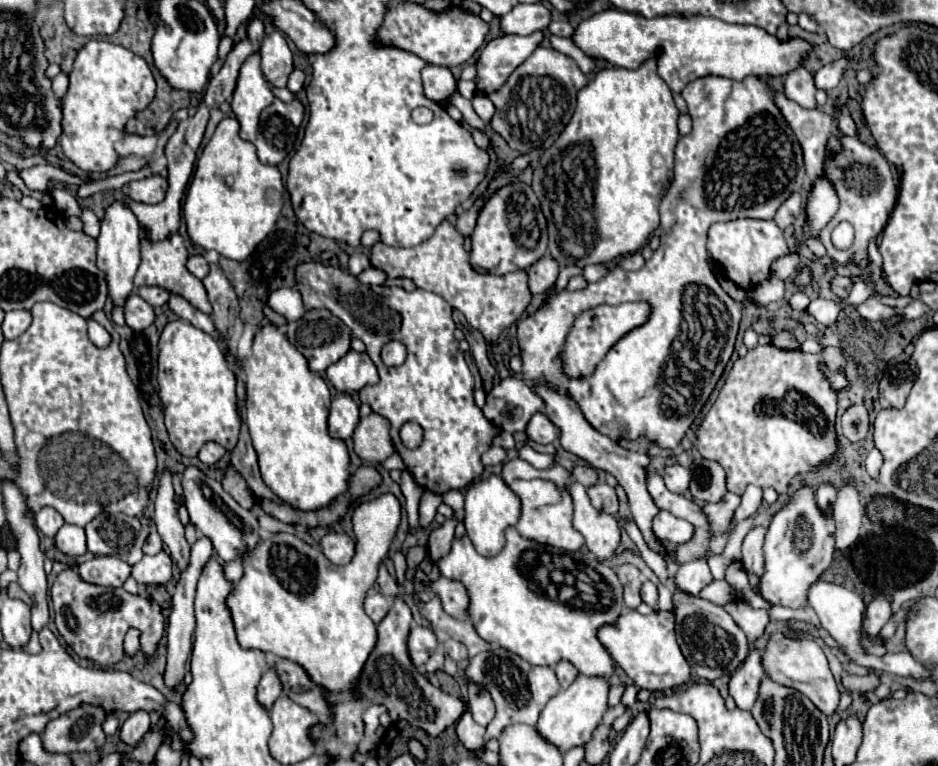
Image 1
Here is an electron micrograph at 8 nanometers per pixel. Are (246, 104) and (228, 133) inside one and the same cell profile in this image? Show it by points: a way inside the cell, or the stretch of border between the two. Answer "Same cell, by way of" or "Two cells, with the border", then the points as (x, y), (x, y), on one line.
Two cells, with the border (236, 117), (236, 120), (240, 123), (240, 136), (256, 146), (258, 158), (264, 164), (277, 166)

